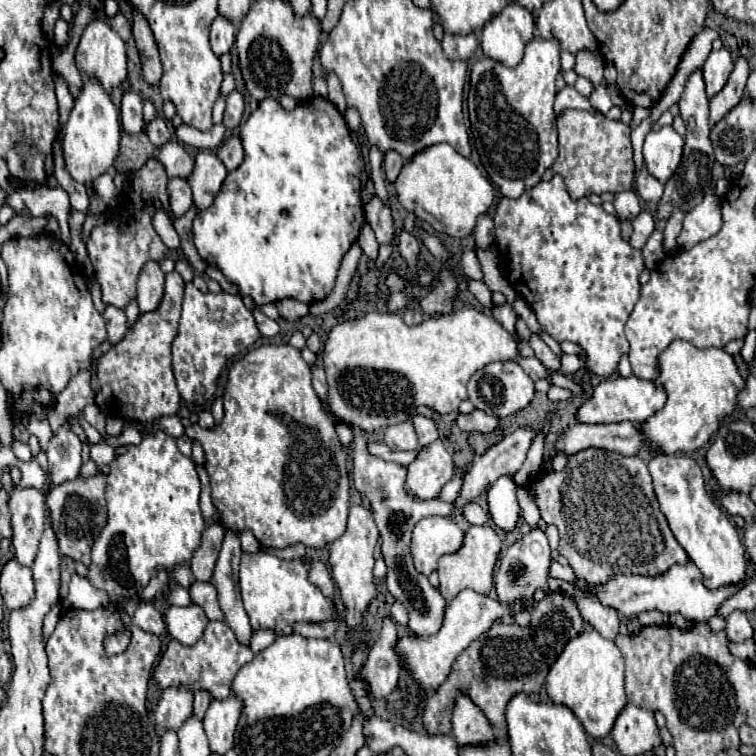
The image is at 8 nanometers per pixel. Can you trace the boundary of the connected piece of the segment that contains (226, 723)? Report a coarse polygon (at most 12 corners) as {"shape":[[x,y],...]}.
{"shape":[[212,701],[202,723],[212,753],[234,745],[242,701]]}

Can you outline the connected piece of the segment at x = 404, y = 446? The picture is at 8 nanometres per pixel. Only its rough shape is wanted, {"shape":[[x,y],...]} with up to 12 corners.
{"shape":[[412,421],[390,425],[384,443],[394,451],[420,447]]}

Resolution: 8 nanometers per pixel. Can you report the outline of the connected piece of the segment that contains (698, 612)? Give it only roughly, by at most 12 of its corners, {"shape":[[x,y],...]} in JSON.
{"shape":[[690,561],[658,577],[612,575],[586,595],[642,611],[708,621],[744,583],[710,589]]}

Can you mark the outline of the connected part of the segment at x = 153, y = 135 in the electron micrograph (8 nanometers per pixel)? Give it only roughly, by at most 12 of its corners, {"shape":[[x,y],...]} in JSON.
{"shape":[[162,117],[148,125],[146,135],[156,147],[168,143],[170,129]]}

